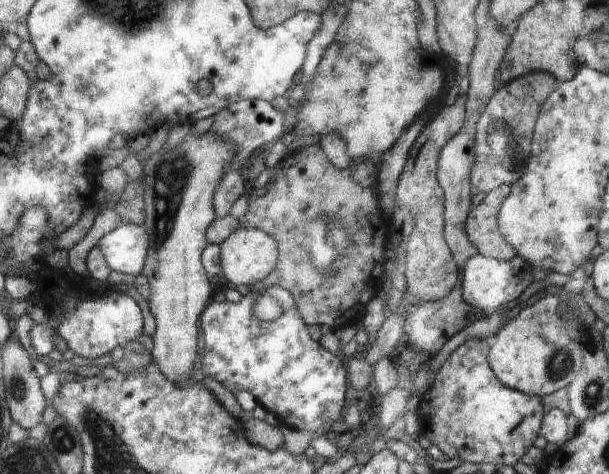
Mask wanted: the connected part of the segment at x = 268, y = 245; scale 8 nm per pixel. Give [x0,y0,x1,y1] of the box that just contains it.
[220,226,279,285]

